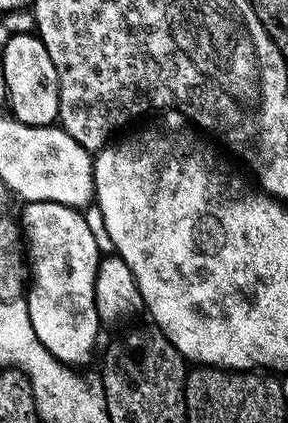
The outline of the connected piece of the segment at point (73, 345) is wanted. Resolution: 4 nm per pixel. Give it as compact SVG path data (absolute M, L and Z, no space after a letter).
M35 201L25 203L20 226L23 228L23 242L27 248L27 263L31 268L31 282L27 287L27 302L31 327L39 341L61 363L78 365L89 359L93 346L97 343L97 334L103 330L103 324L97 312L97 294L95 281L97 267L103 258L103 251L97 248L97 235L93 227L84 219L76 207L59 205L55 201Z

